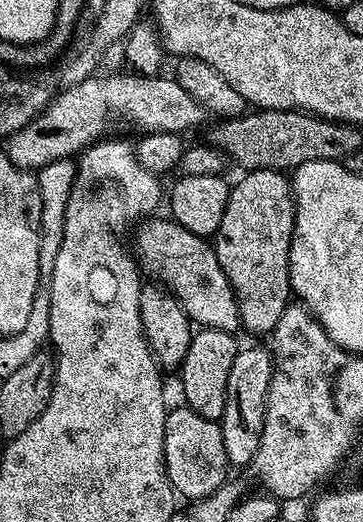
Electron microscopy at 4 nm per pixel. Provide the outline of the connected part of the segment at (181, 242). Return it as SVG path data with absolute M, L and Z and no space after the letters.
M157 217L145 220L137 230L134 255L141 270L158 280L184 306L189 319L201 328L210 327L235 334L240 328L240 307L233 287L222 272L215 248L203 237L190 233L175 220Z

